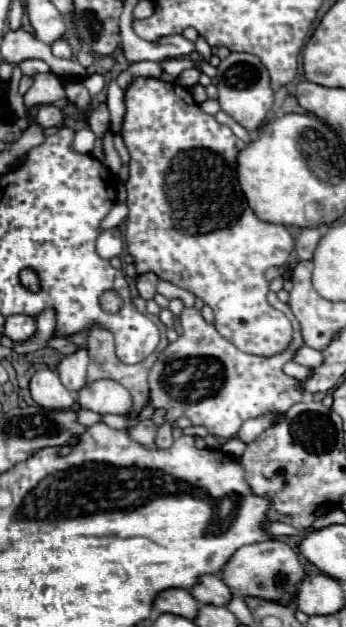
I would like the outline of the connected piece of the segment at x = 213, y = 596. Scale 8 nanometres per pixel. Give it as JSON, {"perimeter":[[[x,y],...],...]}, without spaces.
{"perimeter":[[[206,574],[200,578],[200,582],[192,588],[192,596],[200,604],[212,604],[212,606],[226,606],[232,598],[230,588],[222,582],[220,574]]]}

